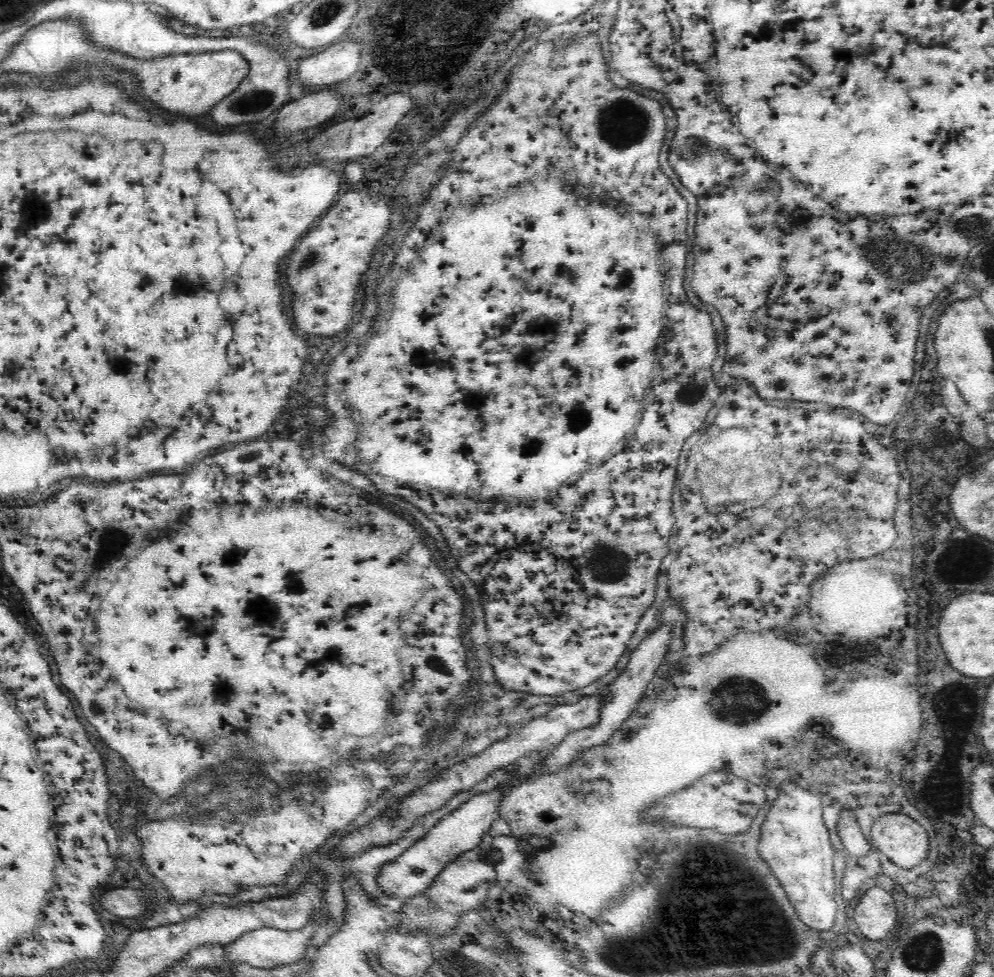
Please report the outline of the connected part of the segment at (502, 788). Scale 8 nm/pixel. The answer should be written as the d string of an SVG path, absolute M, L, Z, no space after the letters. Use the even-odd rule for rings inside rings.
M503 778L500 784L482 794L471 796L450 814L444 815L430 830L427 835L420 838L410 848L407 848L394 860L384 863L375 876L377 887L386 896L410 898L424 892L434 876L461 852L472 850L482 840L484 832L488 830L500 816L500 804L504 802L506 794L512 790L514 779Z

